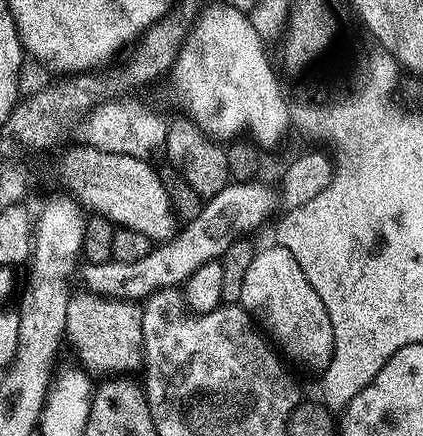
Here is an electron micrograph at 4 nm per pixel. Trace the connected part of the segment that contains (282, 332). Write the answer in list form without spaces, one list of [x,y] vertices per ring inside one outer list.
[[[281,245],[274,246],[256,250],[242,282],[238,306],[257,321],[292,364],[300,363],[303,367],[312,367],[315,373],[322,373],[333,357],[333,325],[329,313],[325,313],[317,289],[309,285],[309,277],[301,273],[301,265],[297,265],[293,253]]]

